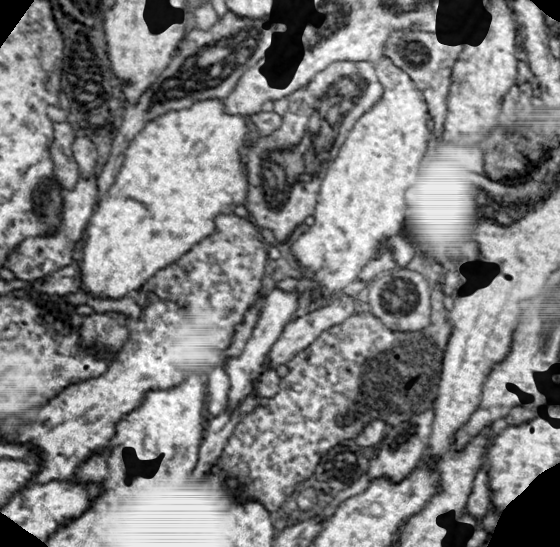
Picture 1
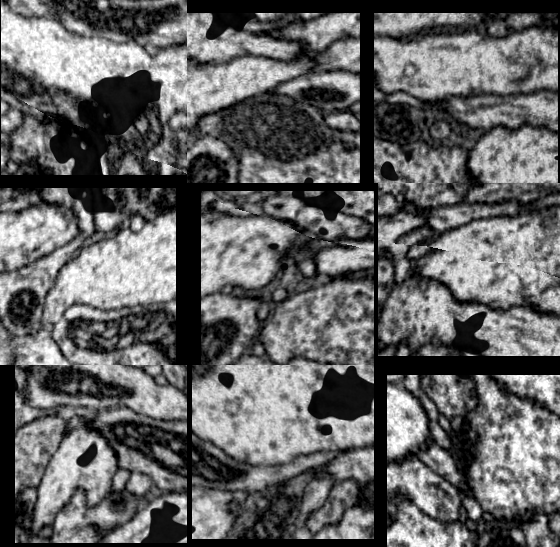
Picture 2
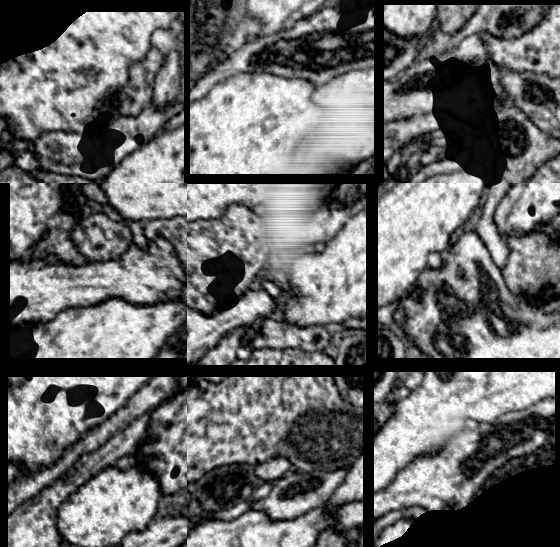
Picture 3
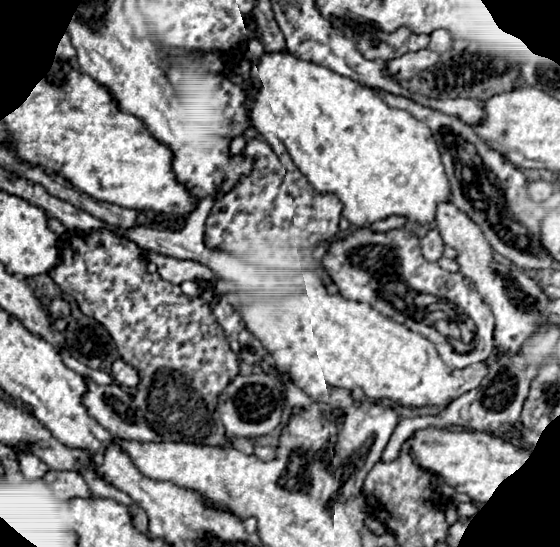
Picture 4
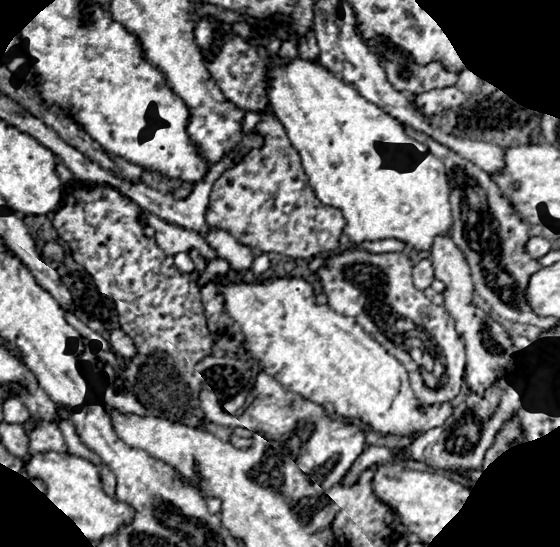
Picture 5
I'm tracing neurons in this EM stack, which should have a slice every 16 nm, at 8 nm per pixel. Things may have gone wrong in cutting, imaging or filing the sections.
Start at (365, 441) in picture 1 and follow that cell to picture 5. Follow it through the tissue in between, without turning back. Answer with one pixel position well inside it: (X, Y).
(124, 345)

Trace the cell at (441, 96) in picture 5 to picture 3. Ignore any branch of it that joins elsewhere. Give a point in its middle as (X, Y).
(167, 80)

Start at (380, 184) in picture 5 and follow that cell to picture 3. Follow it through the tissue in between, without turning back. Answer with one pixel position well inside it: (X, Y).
(238, 137)

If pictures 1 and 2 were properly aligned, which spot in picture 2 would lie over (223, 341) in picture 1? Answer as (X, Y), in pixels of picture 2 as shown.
(383, 267)

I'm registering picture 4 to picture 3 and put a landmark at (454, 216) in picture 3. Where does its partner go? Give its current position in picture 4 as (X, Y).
(400, 393)

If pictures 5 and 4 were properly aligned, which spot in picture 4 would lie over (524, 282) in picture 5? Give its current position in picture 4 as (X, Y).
(538, 229)

